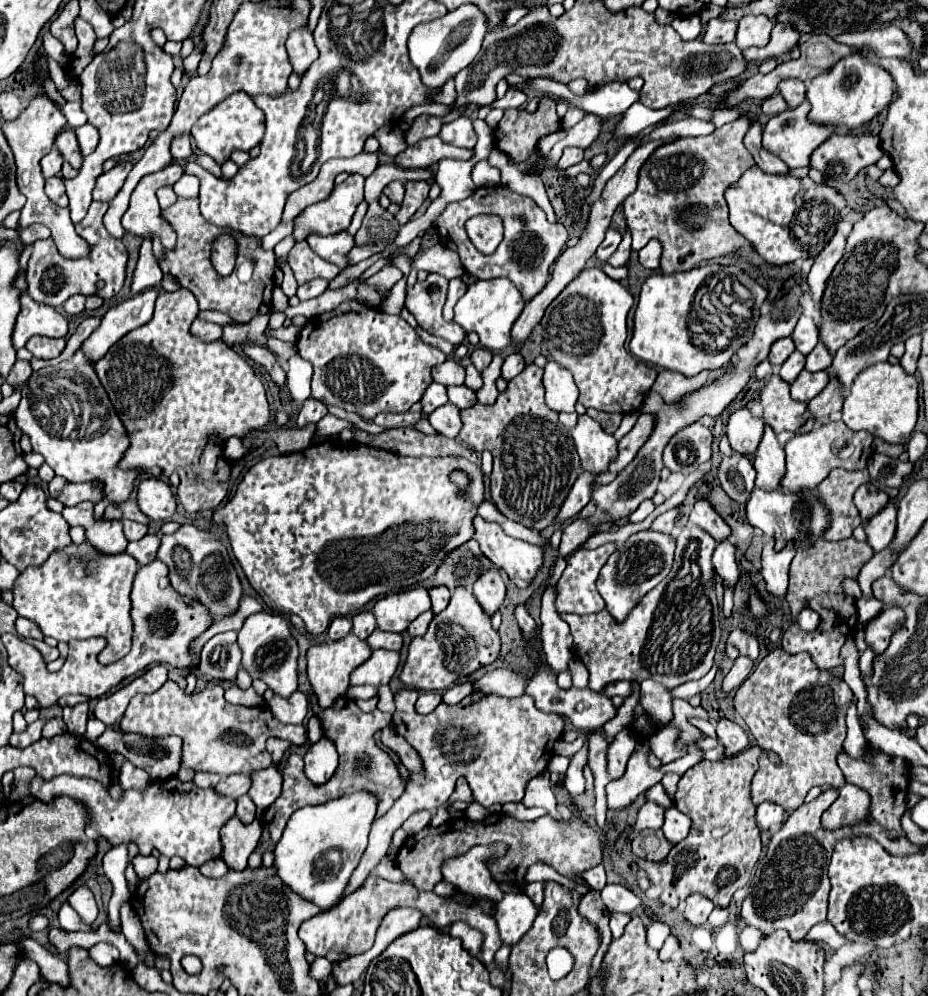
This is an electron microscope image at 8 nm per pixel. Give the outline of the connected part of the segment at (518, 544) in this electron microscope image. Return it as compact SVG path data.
M479 516L473 518L473 530L473 538L479 542L481 552L497 568L503 568L515 586L529 586L541 566L541 548L507 536L499 524L485 522Z

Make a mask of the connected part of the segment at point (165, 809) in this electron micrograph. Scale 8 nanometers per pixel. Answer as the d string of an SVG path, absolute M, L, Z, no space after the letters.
M39 776L31 782L29 790L41 802L53 802L53 798L73 798L87 808L87 828L93 828L101 838L105 838L111 846L131 844L135 842L139 854L147 856L153 848L171 858L173 854L181 856L191 866L203 866L205 862L219 858L223 852L221 844L221 828L235 814L235 800L221 798L215 790L195 788L193 782L181 784L175 778L153 782L145 794L125 790L123 800L115 802L109 798L107 788L91 778L73 778L73 776L57 776L51 782L41 780Z

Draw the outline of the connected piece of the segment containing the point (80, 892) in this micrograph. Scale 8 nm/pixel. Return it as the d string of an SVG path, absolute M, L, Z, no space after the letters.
M85 884L77 886L67 902L81 916L81 920L85 924L91 924L97 918L97 904L95 904L95 898L93 898L93 892L89 890L89 886L85 886Z

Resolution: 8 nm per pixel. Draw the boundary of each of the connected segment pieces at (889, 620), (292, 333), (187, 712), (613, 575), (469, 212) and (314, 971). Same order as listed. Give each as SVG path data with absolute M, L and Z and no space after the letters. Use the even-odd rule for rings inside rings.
M885 608L877 618L873 618L873 622L869 622L869 626L863 628L865 644L873 648L875 656L887 650L891 634L901 626L901 622L903 622L901 608Z
M291 324L289 328L279 328L279 330L271 330L271 328L267 328L267 330L265 330L265 336L277 336L279 340L297 342L299 330L301 330L301 328L297 328L297 326L293 326L293 324Z
M167 680L161 690L153 694L137 694L129 702L119 722L119 730L123 734L141 734L145 738L165 738L169 734L177 734L183 740L181 768L191 768L193 772L213 772L219 776L249 774L271 766L273 760L265 750L265 740L269 736L283 738L293 744L305 742L303 724L283 726L265 706L233 706L223 698L221 684L187 694L173 680Z
M645 530L633 534L619 550L613 552L613 556L609 556L597 578L597 592L605 600L609 614L617 622L625 622L627 614L637 606L637 602L669 574L673 564L673 550L675 550L673 536Z
M493 186L493 188L477 188L469 198L451 202L443 210L443 214L435 220L435 230L441 238L441 242L449 248L453 248L461 256L461 264L467 274L477 276L479 280L485 278L497 278L505 276L509 278L517 290L521 290L521 296L525 302L529 302L537 292L541 292L549 280L549 268L551 264L561 256L561 252L567 248L567 230L563 224L547 222L545 212L527 196L521 196L507 186ZM477 214L497 214L503 218L505 236L503 242L497 246L497 250L491 256L481 254L475 250L471 240L465 232L465 216L477 216Z
M315 958L315 962L311 964L311 976L315 980L323 980L327 976L327 960L325 958Z

